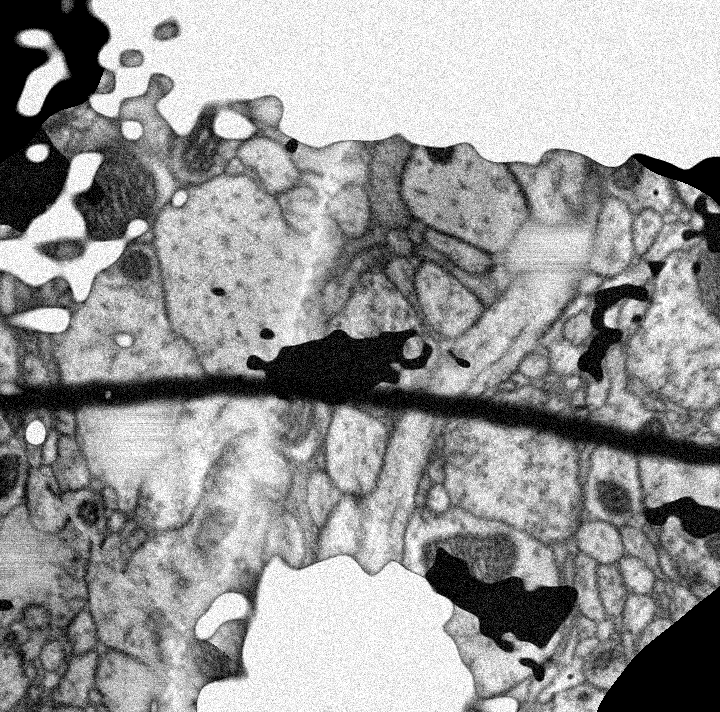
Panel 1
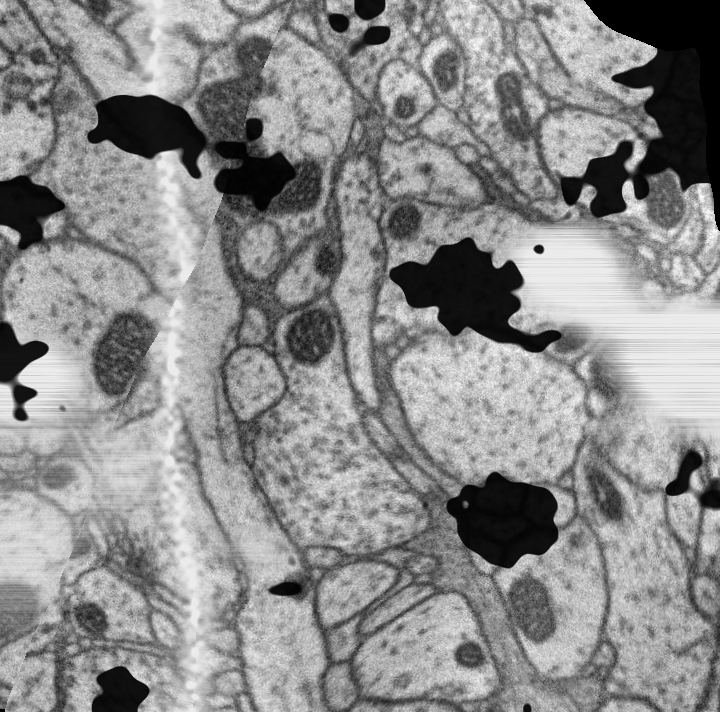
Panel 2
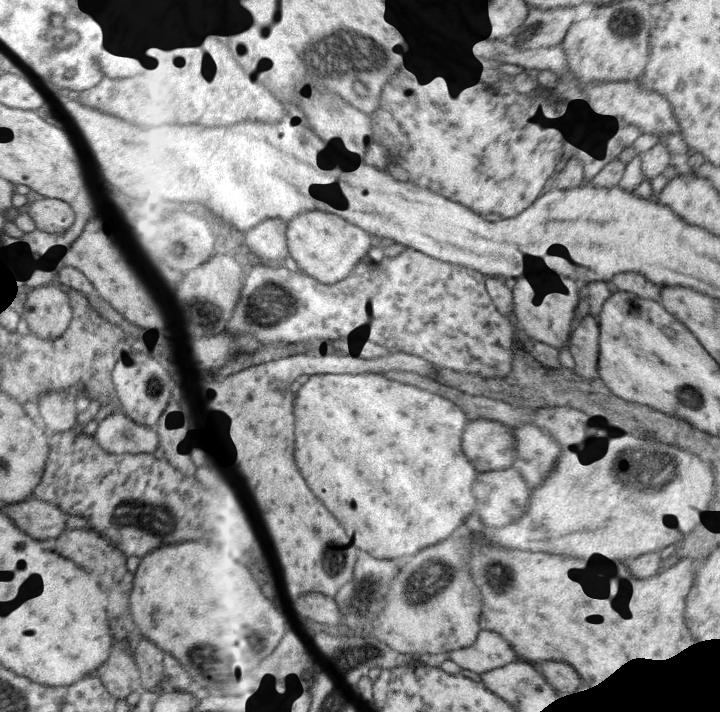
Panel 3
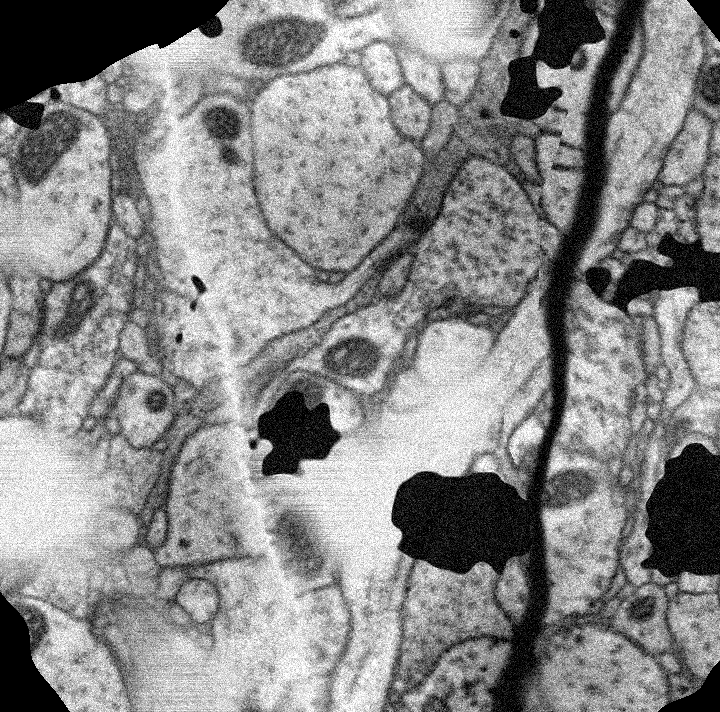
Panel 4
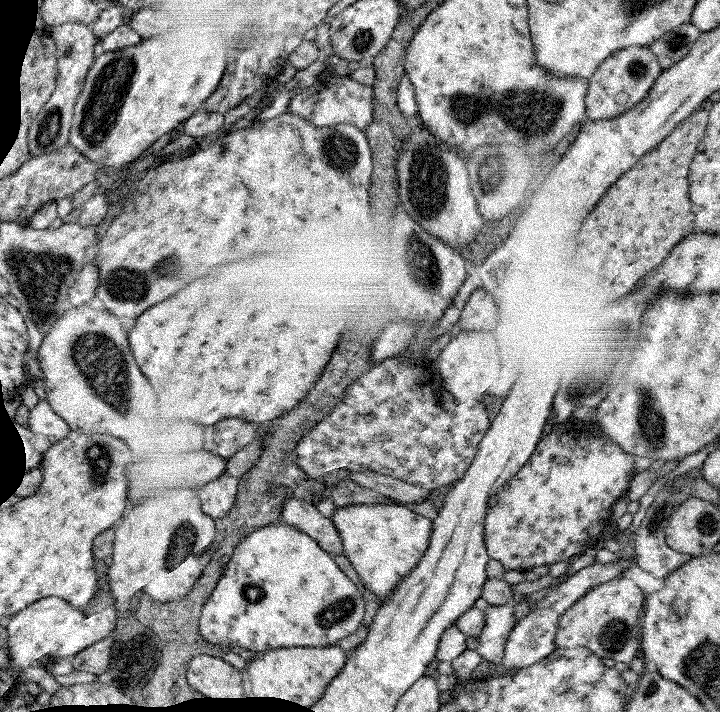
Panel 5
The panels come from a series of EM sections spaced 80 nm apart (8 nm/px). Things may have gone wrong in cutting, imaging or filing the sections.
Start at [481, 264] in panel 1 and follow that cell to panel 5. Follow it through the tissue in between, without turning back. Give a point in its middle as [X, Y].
[303, 516]

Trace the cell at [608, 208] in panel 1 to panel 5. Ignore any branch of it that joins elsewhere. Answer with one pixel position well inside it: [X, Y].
[419, 705]

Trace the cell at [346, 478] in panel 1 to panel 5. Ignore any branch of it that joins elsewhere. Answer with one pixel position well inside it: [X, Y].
[471, 370]

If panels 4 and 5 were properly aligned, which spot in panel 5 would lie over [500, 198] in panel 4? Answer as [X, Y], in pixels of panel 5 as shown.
[380, 458]

